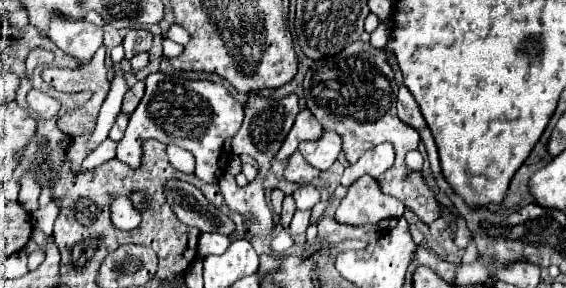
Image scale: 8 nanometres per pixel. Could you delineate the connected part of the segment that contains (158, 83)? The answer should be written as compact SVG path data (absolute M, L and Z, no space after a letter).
M156 72L150 74L144 82L146 92L130 116L126 134L118 142L116 156L136 168L140 162L140 144L146 138L156 138L162 144L174 144L190 150L196 158L196 176L204 182L216 184L230 160L232 138L244 120L242 104L238 104L224 86L208 80L186 80Z

